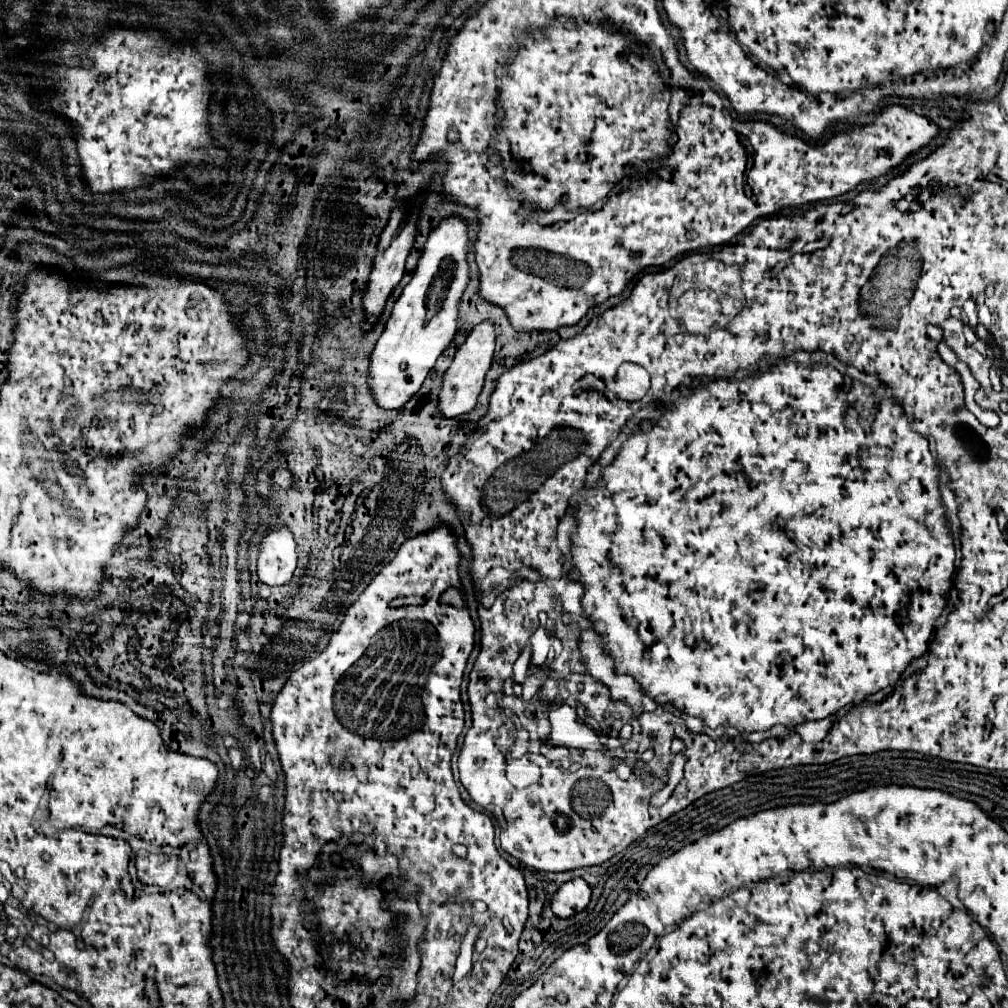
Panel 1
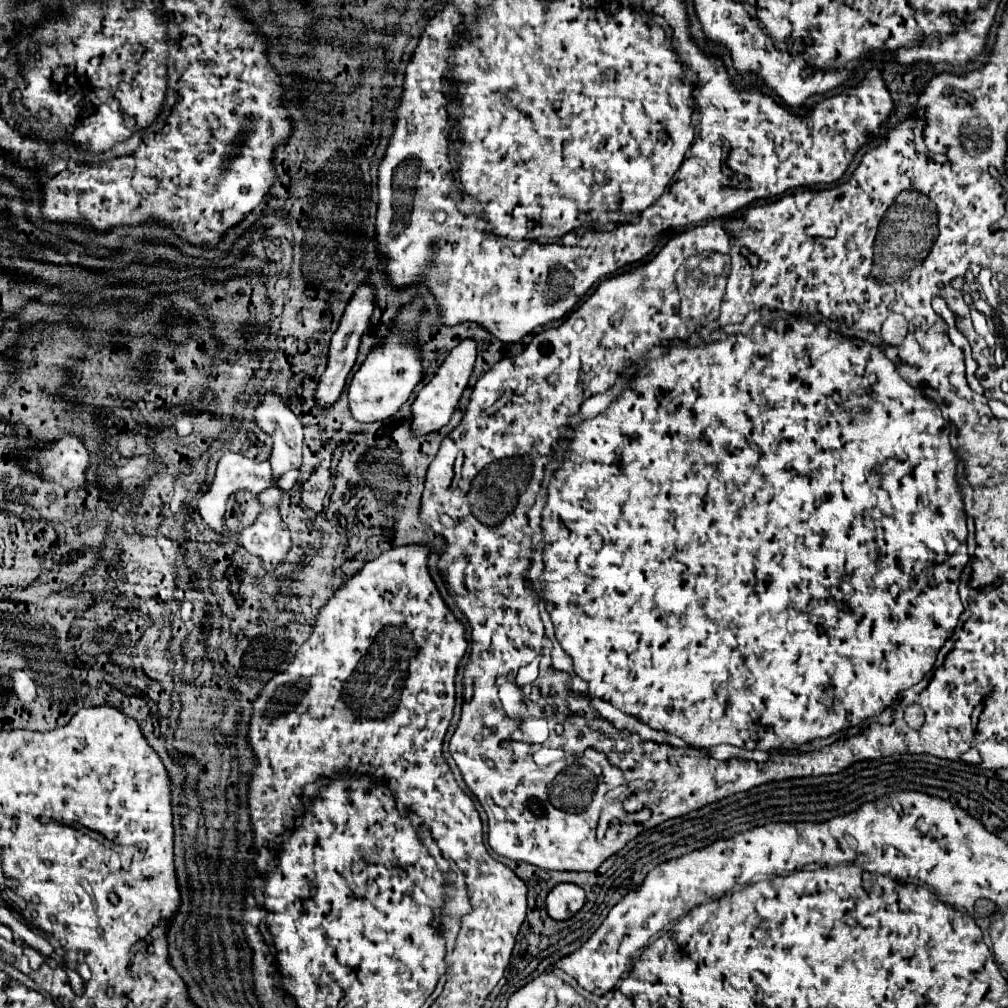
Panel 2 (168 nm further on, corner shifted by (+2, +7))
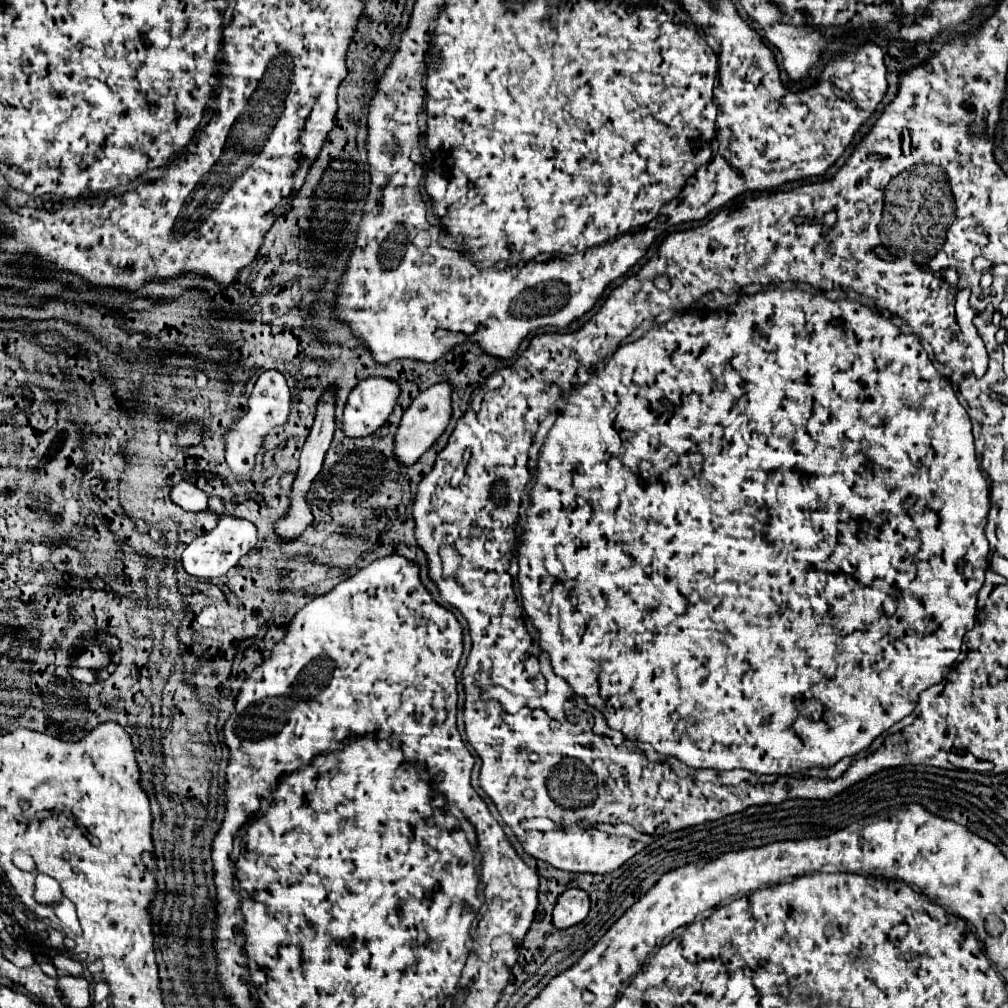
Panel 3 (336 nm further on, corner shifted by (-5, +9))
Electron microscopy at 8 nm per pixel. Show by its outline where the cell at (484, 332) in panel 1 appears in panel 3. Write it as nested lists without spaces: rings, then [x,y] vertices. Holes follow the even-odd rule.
[[[438,382],[436,386],[430,386],[418,398],[410,404],[410,408],[404,412],[398,432],[396,432],[396,458],[402,464],[414,464],[446,430],[452,416],[452,386],[448,382]]]

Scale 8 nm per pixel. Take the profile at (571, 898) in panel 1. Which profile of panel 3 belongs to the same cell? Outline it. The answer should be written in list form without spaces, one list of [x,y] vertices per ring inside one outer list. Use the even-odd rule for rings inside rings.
[[[578,888],[564,890],[558,896],[554,912],[552,912],[554,926],[560,930],[570,928],[570,926],[582,922],[588,916],[588,910],[590,910],[590,898],[584,890],[578,890]]]

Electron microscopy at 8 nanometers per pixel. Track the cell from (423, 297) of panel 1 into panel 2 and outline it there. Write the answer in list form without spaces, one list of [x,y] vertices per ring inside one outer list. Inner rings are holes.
[[[415,298],[407,306],[403,306],[393,330],[389,332],[389,338],[385,338],[383,344],[375,344],[363,366],[355,372],[349,384],[349,408],[351,408],[351,416],[357,422],[379,422],[391,418],[411,396],[413,388],[421,380],[419,348],[407,342],[411,340],[411,328],[415,326],[415,320],[421,314],[423,314],[421,298]]]

